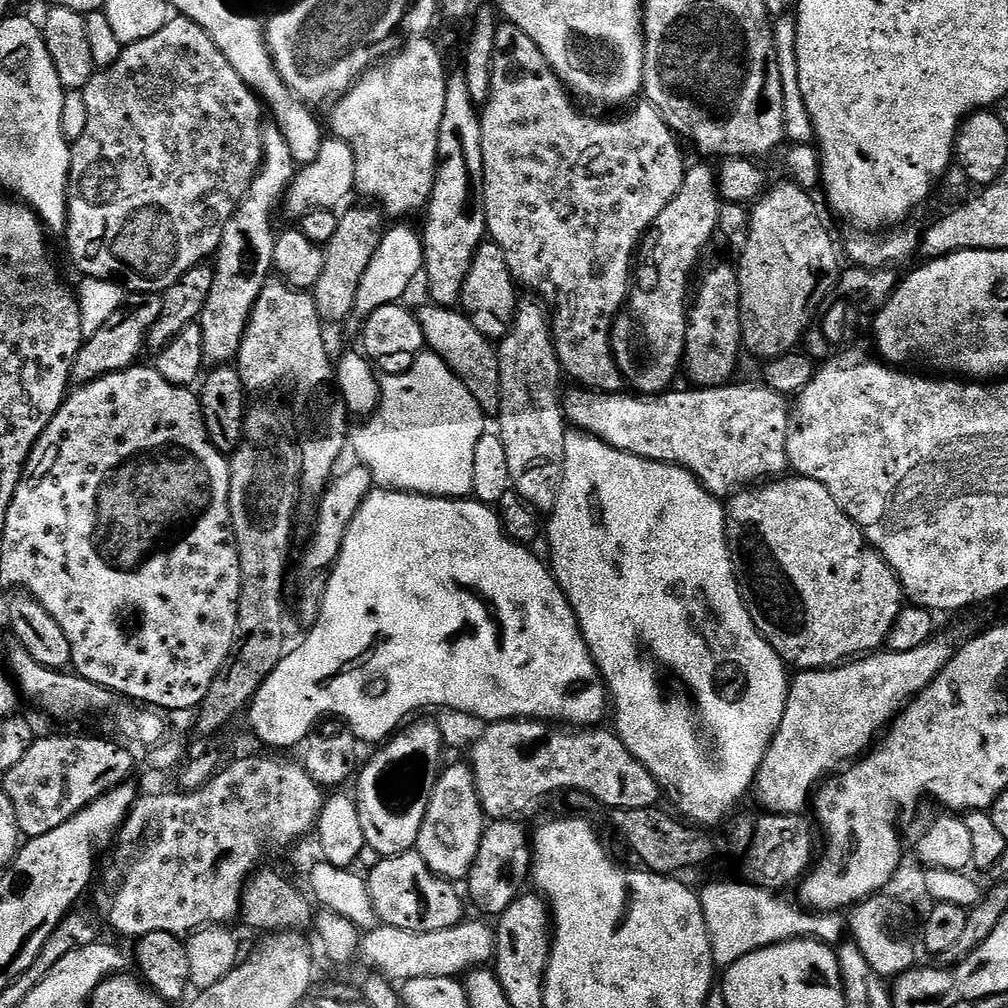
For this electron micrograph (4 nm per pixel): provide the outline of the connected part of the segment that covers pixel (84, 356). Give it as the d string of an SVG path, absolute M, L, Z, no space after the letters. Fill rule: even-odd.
M132 294L125 299L118 310L107 320L106 326L98 330L98 334L87 337L84 345L72 363L72 380L77 385L90 384L93 380L109 376L112 372L120 372L137 363L140 351L145 351L148 343L148 331L154 322L158 322L158 314L162 314L163 299L156 294Z

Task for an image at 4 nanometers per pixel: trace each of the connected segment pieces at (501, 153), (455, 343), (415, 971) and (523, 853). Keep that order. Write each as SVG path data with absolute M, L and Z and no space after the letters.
M512 78L512 80L506 80L506 84L502 80L496 80L491 82L491 90L489 92L488 99L483 103L481 109L480 129L482 130L482 166L484 167L484 179L482 181L482 203L484 206L484 221L488 227L487 235L490 237L491 243L496 244L502 250L502 254L506 258L506 266L512 271L512 278L516 281L517 285L529 288L532 293L535 294L547 307L550 309L550 327L552 329L552 339L556 341L556 356L560 360L560 367L565 377L573 376L576 379L577 385L583 386L589 390L595 390L597 392L619 392L622 388L622 377L618 366L616 365L616 359L612 357L612 321L615 320L621 308L624 307L625 300L628 299L628 290L630 287L630 273L634 268L634 257L640 247L640 242L644 238L644 233L651 228L652 223L658 218L658 214L662 214L662 210L666 210L666 206L670 202L670 198L674 198L674 194L678 194L678 186L682 186L682 178L686 171L686 163L684 164L684 156L680 153L681 141L678 139L675 132L672 131L670 125L664 121L662 114L657 108L647 102L640 102L635 105L631 110L625 114L621 120L616 120L611 124L608 120L598 120L592 116L582 114L576 109L577 101L569 94L568 90L561 86L544 86L530 84L530 78Z
M429 303L428 308L416 312L416 321L422 326L424 343L437 356L441 356L456 376L474 394L478 406L485 417L492 418L500 411L500 375L498 374L497 345L487 340L474 327L474 322L455 307L442 308L439 304Z
M467 920L452 928L433 932L411 932L378 926L373 932L363 933L359 941L359 959L364 959L372 967L373 973L391 982L443 976L459 977L467 970L487 965L493 959L496 948L496 934L491 923Z
M515 819L491 821L484 830L483 838L480 839L478 854L471 866L471 870L466 877L466 885L468 884L468 894L473 904L486 914L499 916L505 912L511 905L513 900L521 893L524 880L530 874L531 869L531 845L528 830L517 823Z

